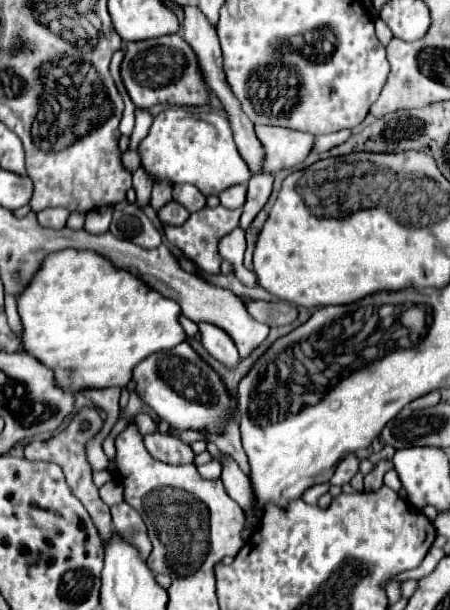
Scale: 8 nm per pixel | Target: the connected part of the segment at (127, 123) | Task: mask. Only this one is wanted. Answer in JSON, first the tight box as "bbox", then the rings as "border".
{"bbox":[119,89,135,137],"border":[[[121,89],[121,97],[123,97],[123,101],[125,101],[125,111],[123,111],[123,119],[121,119],[119,129],[121,129],[123,135],[129,137],[129,135],[133,133],[133,125],[135,125],[135,115],[133,115],[135,105],[131,103],[131,99],[129,99],[129,95],[127,95],[125,89]]]}

